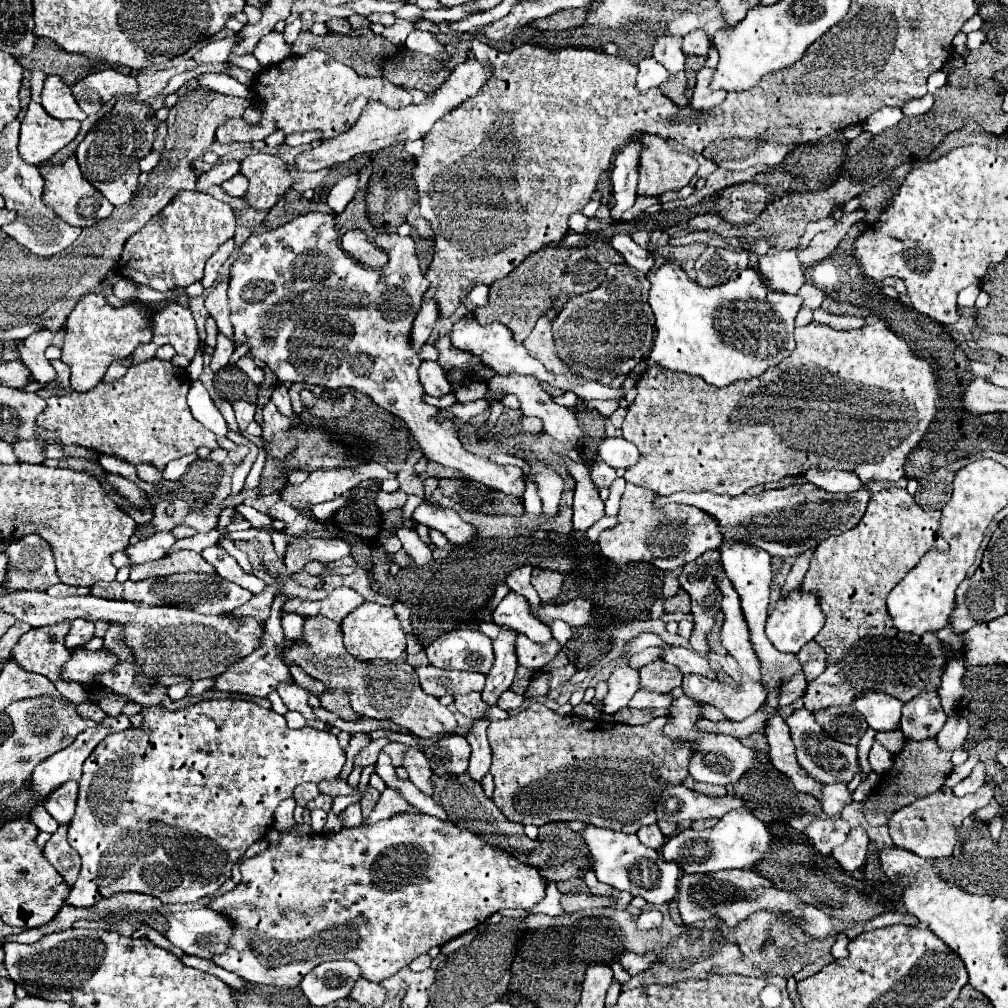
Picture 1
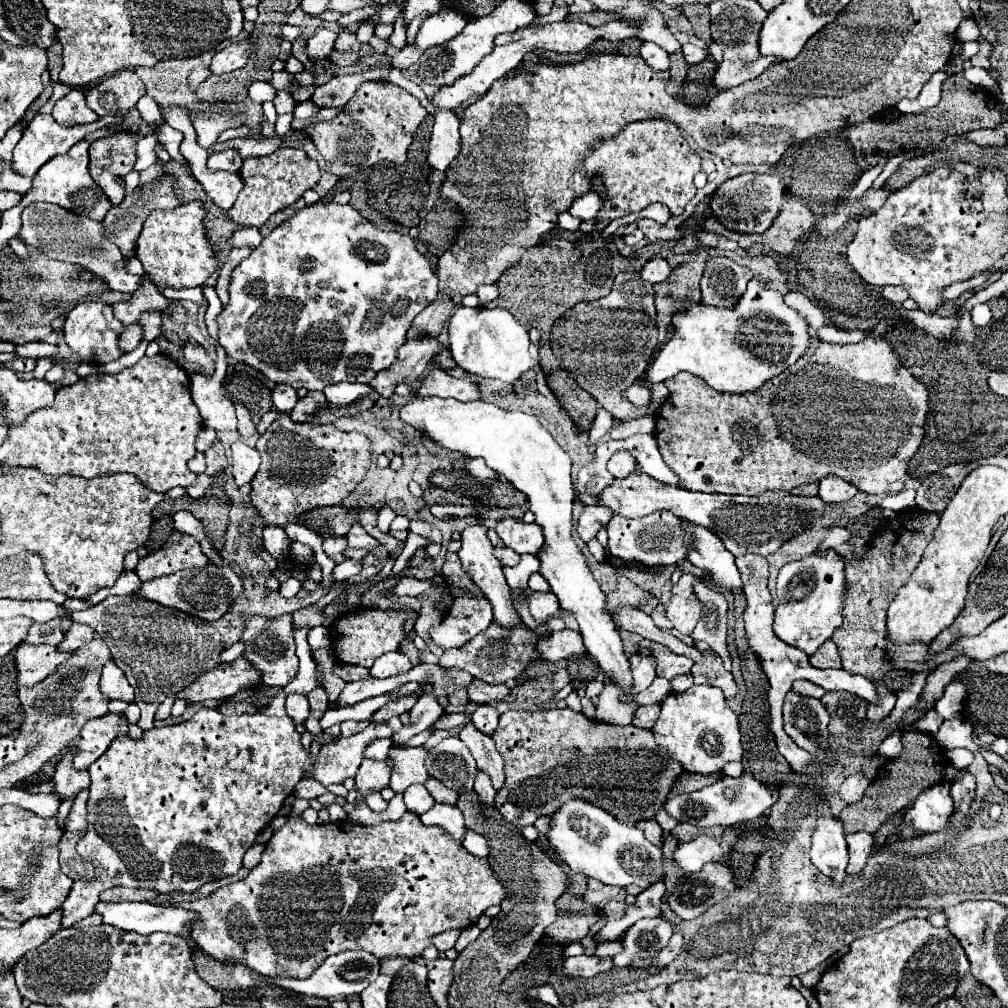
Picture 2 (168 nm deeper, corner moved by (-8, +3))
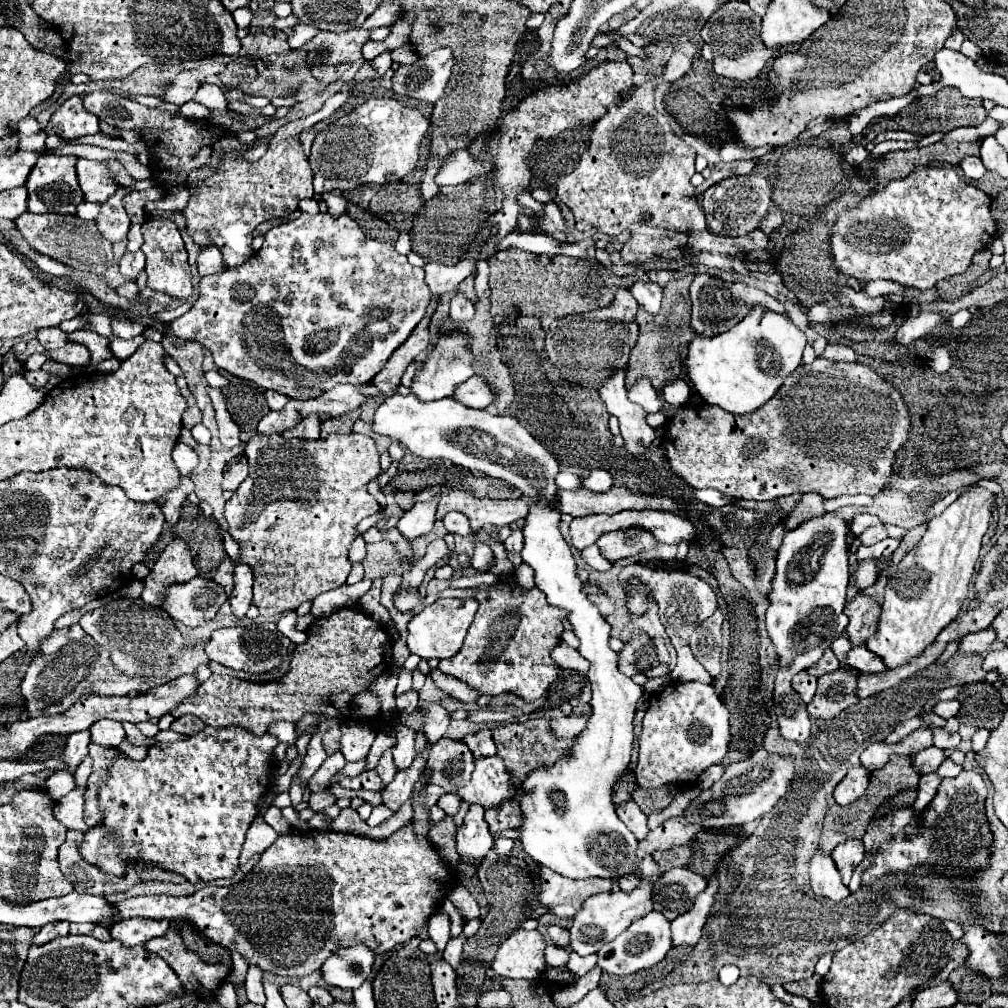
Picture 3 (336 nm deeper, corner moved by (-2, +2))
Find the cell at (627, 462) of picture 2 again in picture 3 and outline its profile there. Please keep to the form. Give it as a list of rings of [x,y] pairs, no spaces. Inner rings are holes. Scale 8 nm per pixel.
[[[591,470],[591,474],[583,480],[583,488],[593,492],[607,492],[613,486],[613,476],[607,470]]]

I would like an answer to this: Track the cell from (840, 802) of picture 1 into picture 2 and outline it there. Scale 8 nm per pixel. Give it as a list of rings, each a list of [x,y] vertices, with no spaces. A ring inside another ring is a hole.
[[[855,773],[843,781],[843,785],[839,787],[839,795],[845,803],[857,803],[861,801],[867,787],[869,787],[869,781],[861,773]]]

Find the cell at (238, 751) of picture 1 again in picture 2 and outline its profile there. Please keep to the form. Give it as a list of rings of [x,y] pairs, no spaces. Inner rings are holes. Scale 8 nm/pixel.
[[[285,691],[279,693],[271,705],[267,705],[265,709],[257,711],[257,713],[241,713],[241,715],[223,715],[219,713],[217,707],[201,707],[189,721],[183,723],[175,723],[175,725],[165,725],[165,727],[153,727],[149,731],[143,733],[141,739],[131,739],[129,735],[121,735],[119,739],[115,739],[111,743],[111,747],[89,767],[91,773],[91,787],[89,787],[89,801],[87,801],[87,833],[81,837],[81,841],[77,843],[77,853],[91,861],[95,867],[95,877],[91,881],[75,881],[73,889],[69,893],[69,897],[63,903],[63,927],[71,927],[75,921],[85,919],[87,915],[93,913],[95,905],[99,903],[99,893],[111,887],[133,887],[133,889],[151,889],[157,891],[161,895],[173,895],[173,893],[193,893],[197,891],[201,885],[213,881],[213,879],[221,879],[227,875],[235,875],[241,869],[241,861],[243,855],[247,853],[247,849],[255,843],[257,835],[261,833],[261,829],[265,829],[275,815],[279,813],[279,809],[283,807],[285,799],[293,795],[293,789],[299,781],[311,777],[315,781],[321,781],[323,785],[331,785],[331,783],[343,783],[347,777],[355,777],[361,761],[363,761],[363,751],[367,749],[369,743],[373,743],[375,739],[383,739],[383,737],[391,737],[391,729],[387,725],[369,725],[365,731],[351,735],[351,737],[339,737],[337,741],[329,741],[321,747],[319,755],[313,757],[311,751],[307,751],[301,745],[301,735],[295,731],[295,721],[287,715],[285,711]]]

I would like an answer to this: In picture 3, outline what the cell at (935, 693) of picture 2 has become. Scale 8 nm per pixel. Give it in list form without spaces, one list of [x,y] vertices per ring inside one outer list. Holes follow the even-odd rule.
[[[989,626],[989,628],[985,628],[985,630],[967,634],[967,636],[961,640],[959,650],[961,650],[961,652],[969,652],[969,654],[981,654],[981,652],[989,650],[989,646],[991,646],[993,640],[995,640],[995,630],[993,630],[993,626]]]

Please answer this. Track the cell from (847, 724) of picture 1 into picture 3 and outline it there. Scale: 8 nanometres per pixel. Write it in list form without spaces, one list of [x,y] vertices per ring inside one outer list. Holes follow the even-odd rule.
[[[837,668],[817,682],[817,692],[813,696],[813,702],[807,704],[807,712],[815,718],[829,720],[837,716],[841,710],[857,704],[855,694],[855,682],[857,682],[857,670],[853,668]]]

